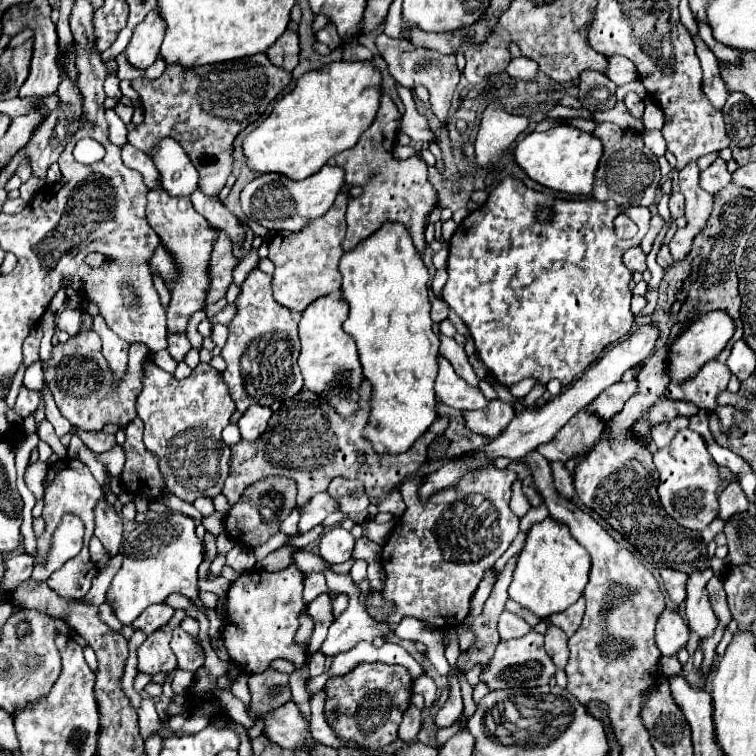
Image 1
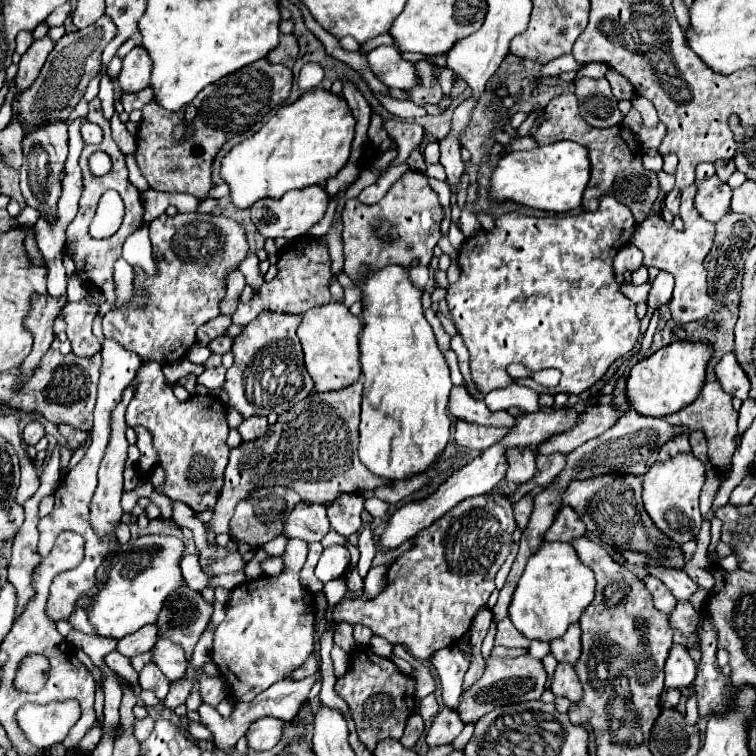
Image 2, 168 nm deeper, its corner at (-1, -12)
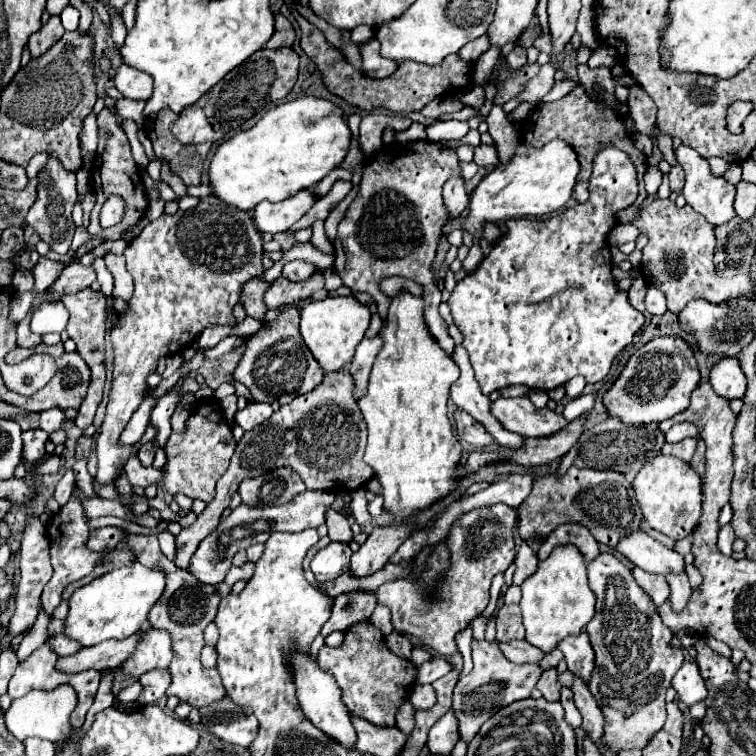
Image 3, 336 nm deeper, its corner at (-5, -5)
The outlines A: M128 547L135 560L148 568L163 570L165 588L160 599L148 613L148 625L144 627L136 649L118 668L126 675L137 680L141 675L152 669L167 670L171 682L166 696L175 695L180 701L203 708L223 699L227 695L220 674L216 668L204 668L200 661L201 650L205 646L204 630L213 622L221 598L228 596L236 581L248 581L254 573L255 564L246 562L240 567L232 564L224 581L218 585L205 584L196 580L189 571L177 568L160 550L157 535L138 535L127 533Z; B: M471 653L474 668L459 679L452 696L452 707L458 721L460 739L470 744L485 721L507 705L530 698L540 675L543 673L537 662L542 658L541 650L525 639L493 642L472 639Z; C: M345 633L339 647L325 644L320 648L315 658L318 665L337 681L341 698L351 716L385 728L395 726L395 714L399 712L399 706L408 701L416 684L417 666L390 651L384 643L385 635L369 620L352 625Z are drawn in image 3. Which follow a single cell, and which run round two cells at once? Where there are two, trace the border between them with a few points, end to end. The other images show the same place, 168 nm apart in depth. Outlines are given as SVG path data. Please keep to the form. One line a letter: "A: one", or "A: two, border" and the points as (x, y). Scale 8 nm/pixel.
A: two, border (148, 625), (165, 630), (171, 639), (172, 655), (167, 669)
B: two, border (497, 642), (499, 650), (510, 661), (518, 664), (536, 663)
C: one

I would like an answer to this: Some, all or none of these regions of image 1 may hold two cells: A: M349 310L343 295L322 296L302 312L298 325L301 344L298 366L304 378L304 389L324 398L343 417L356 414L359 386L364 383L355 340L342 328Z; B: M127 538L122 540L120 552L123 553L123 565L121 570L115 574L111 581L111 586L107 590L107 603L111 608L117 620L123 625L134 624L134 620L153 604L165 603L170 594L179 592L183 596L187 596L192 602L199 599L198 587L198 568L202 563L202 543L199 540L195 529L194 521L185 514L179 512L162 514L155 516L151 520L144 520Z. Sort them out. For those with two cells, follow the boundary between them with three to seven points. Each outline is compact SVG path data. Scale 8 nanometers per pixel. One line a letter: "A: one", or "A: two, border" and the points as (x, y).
A: one
B: one

